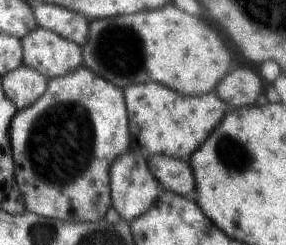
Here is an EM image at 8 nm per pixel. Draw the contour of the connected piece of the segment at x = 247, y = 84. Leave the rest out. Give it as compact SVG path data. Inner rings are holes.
M237 67L225 75L225 78L217 84L217 94L227 102L229 106L247 106L255 100L263 102L264 91L267 84L260 74L249 68Z

